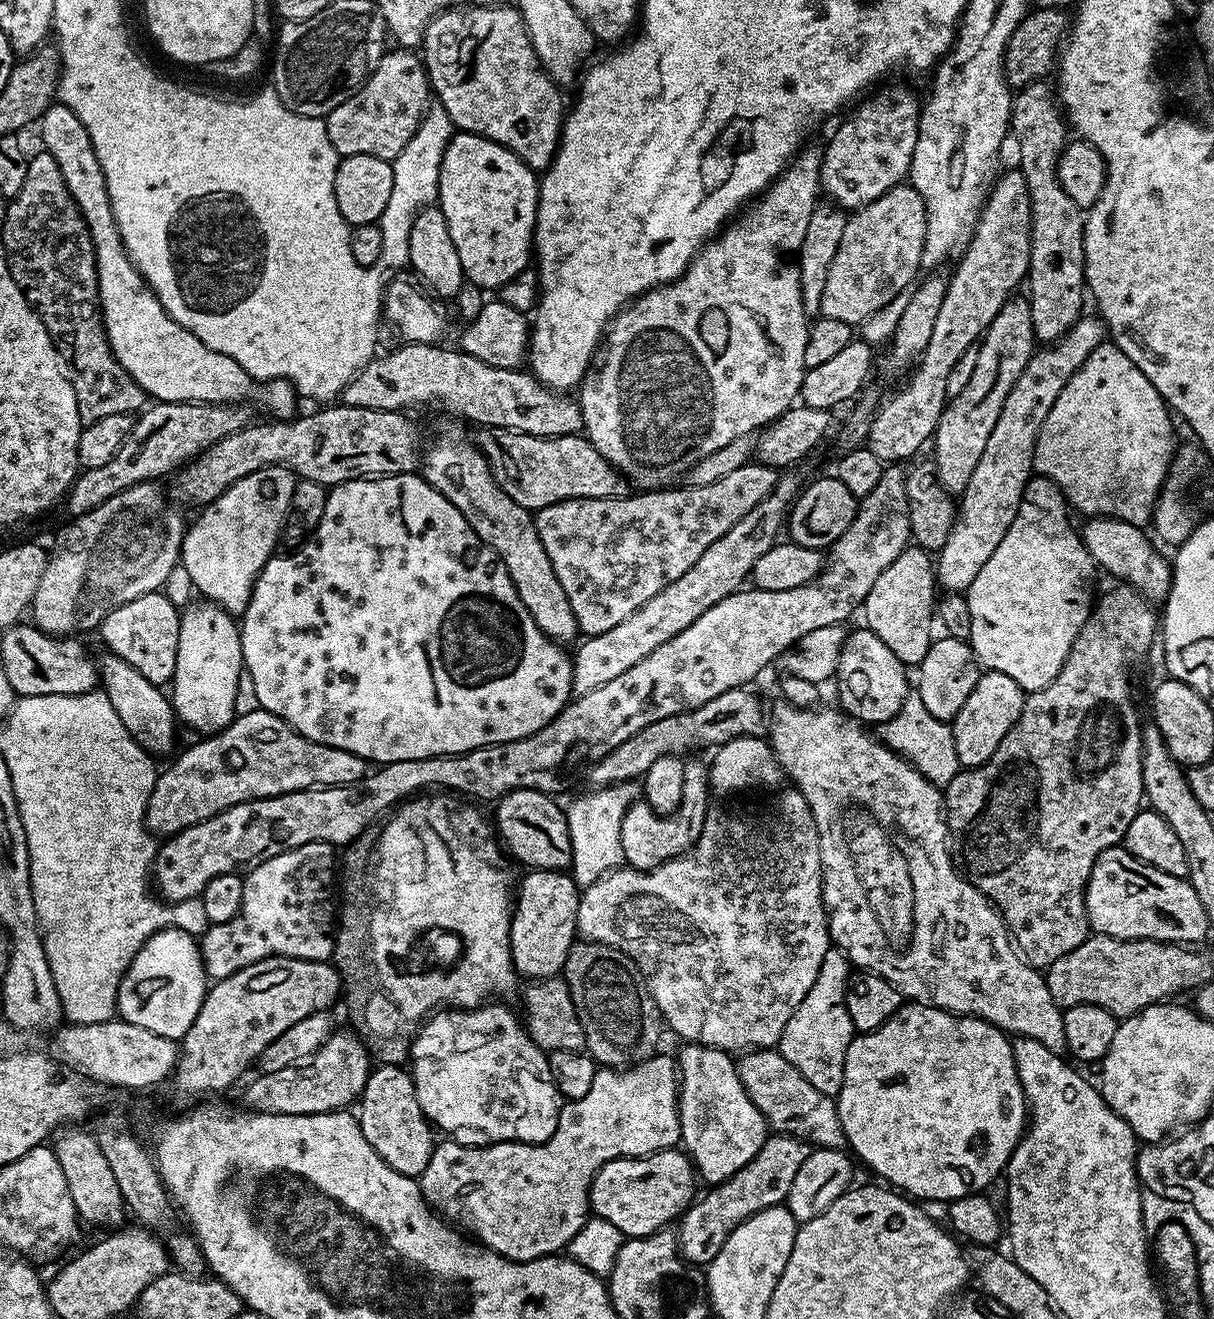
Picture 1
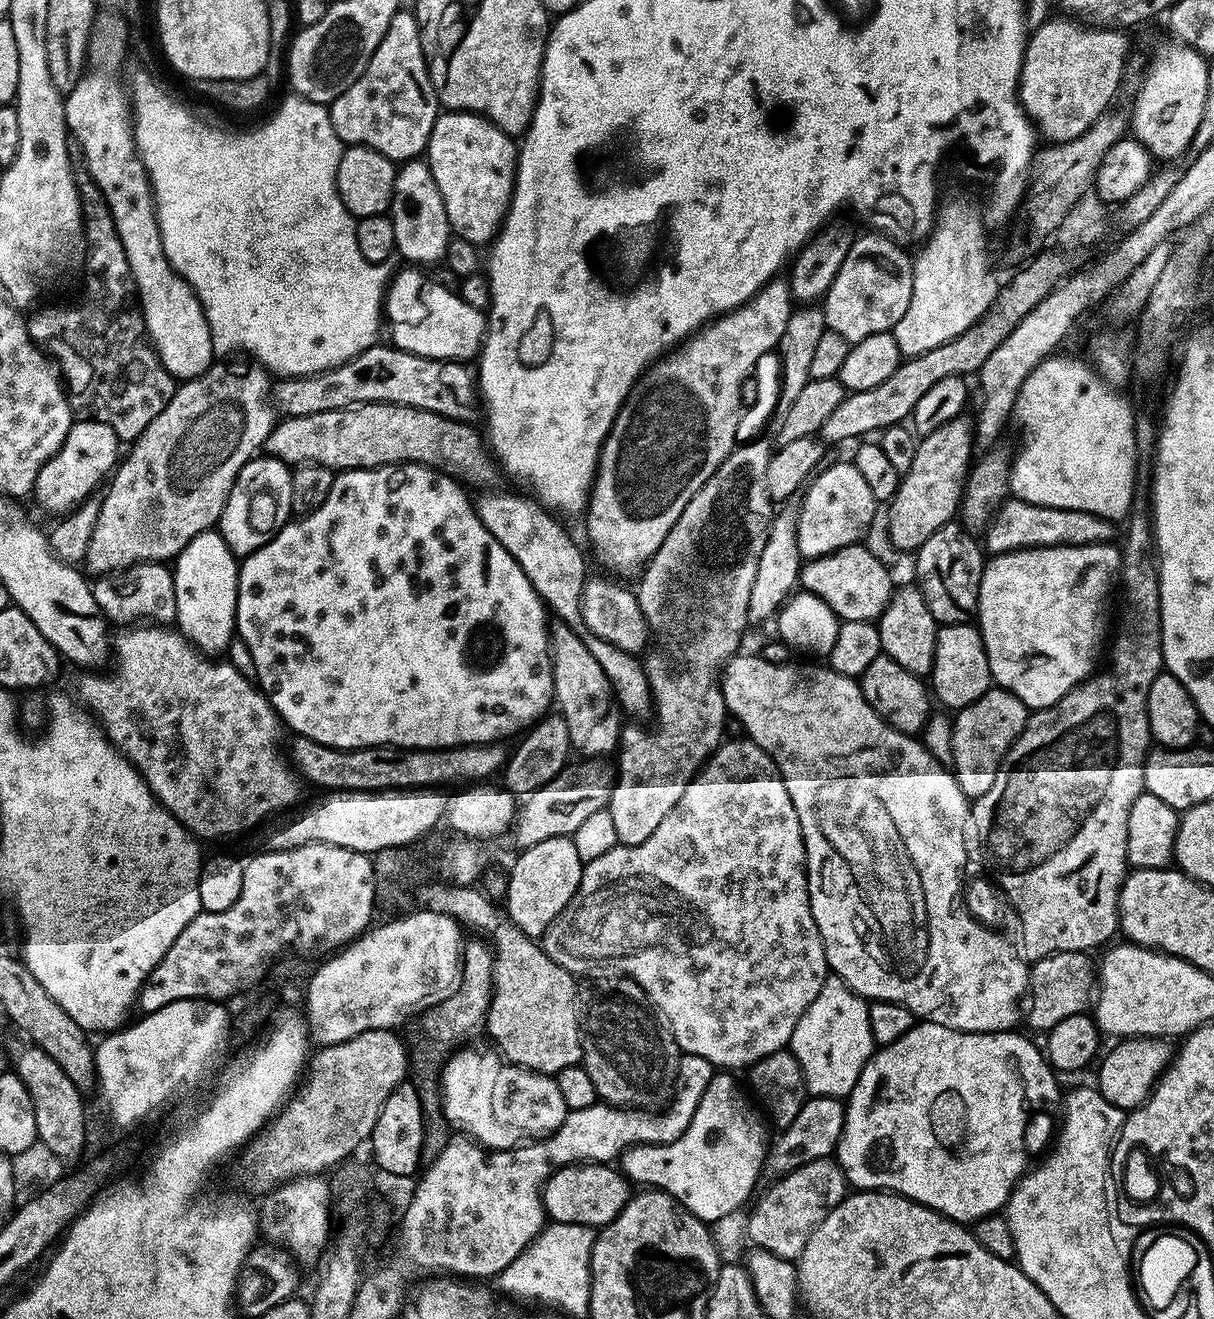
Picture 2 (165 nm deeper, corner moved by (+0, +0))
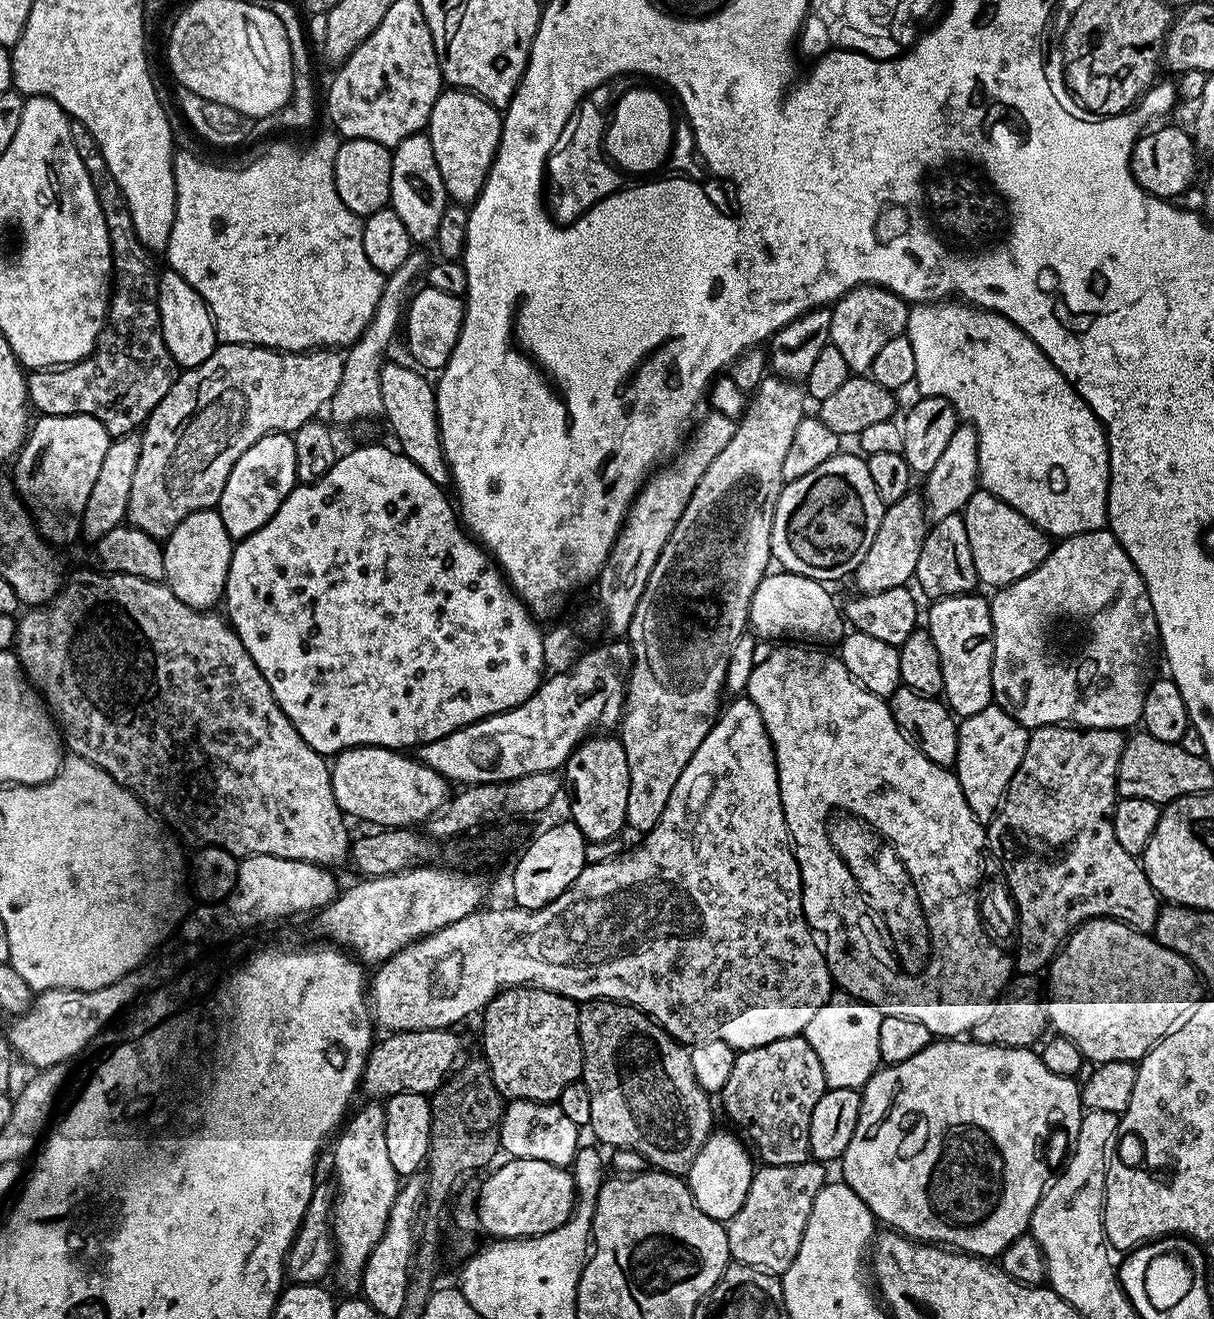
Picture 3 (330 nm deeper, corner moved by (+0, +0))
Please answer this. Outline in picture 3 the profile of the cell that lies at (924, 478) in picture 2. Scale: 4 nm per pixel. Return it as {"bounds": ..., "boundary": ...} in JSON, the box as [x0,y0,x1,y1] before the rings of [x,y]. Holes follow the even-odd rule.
{"bounds":[855,490,929,594],"boundary":[[[909,490],[905,496],[898,498],[898,502],[887,505],[882,522],[878,522],[878,534],[874,534],[874,542],[870,542],[866,558],[862,558],[855,570],[855,591],[863,594],[905,587],[915,577],[918,554],[922,554],[922,542],[929,527],[924,514],[924,497],[919,491]]]}

